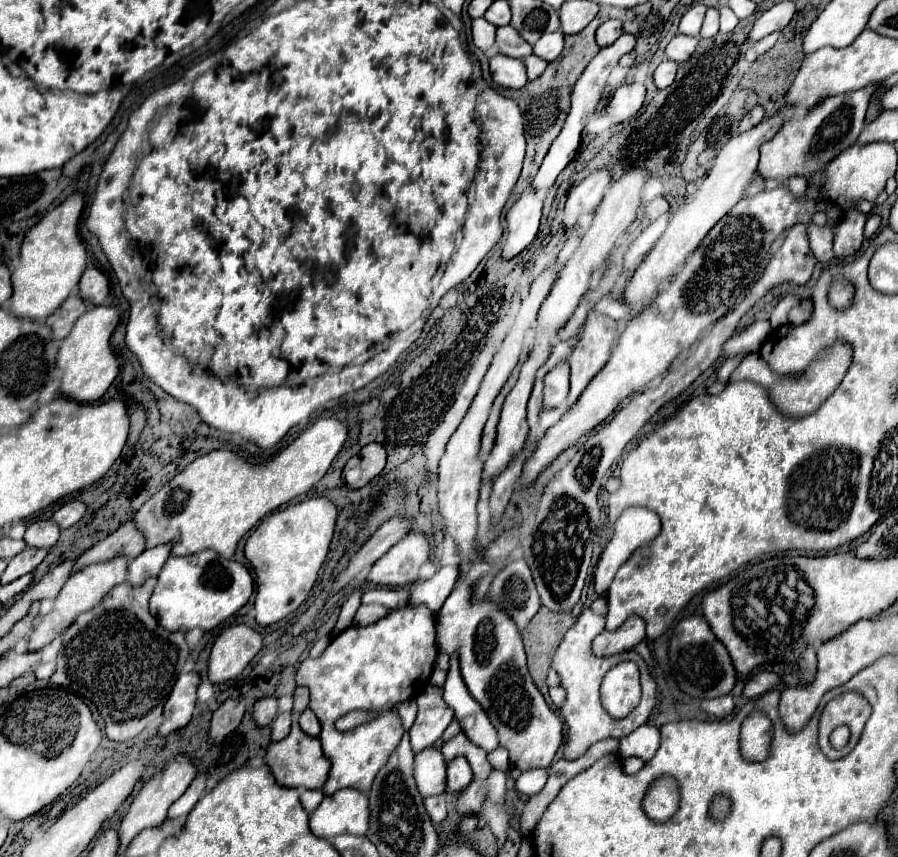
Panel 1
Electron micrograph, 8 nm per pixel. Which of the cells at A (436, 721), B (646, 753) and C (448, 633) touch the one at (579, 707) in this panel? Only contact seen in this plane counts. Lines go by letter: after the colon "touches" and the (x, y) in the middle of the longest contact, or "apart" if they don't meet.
A: apart
B: touches (632, 731)
C: touches (562, 720)

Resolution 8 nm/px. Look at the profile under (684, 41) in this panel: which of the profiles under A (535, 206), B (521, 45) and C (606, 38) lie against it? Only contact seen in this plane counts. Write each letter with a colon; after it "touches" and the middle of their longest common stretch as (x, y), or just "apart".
A: apart
B: apart
C: apart

